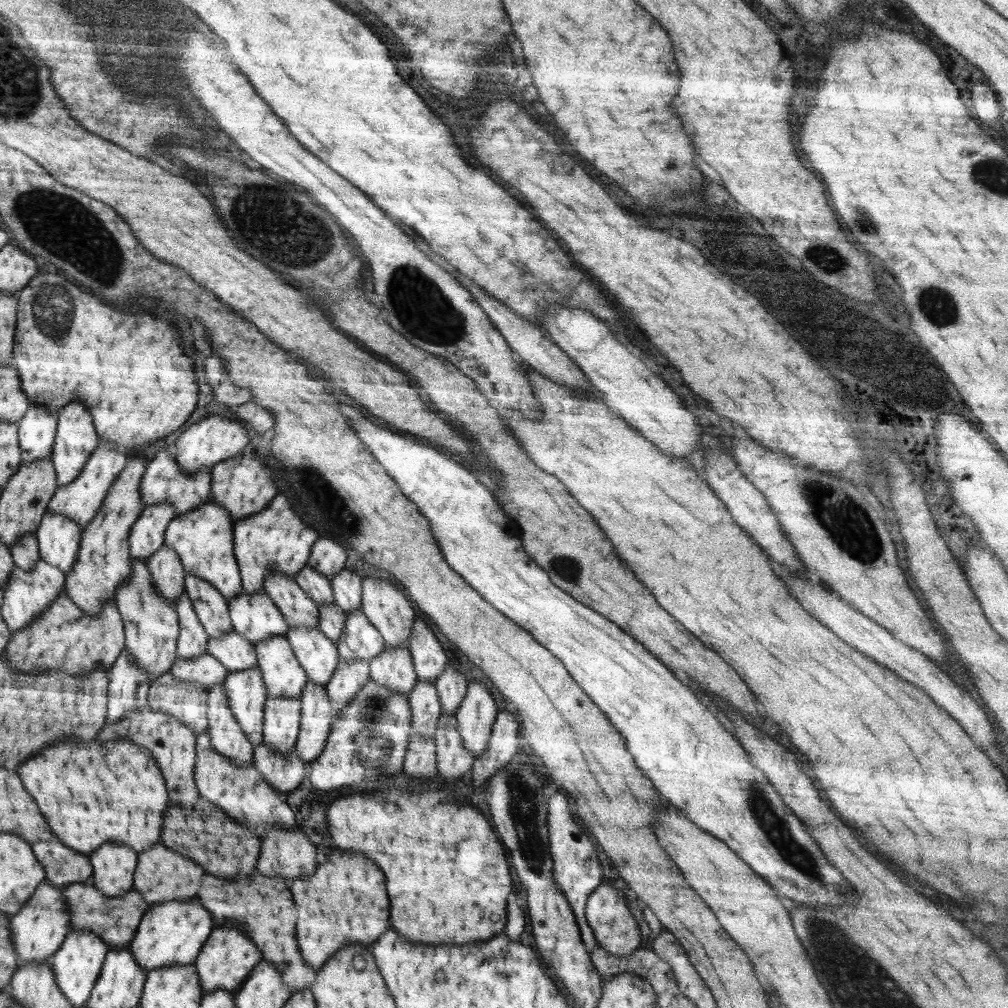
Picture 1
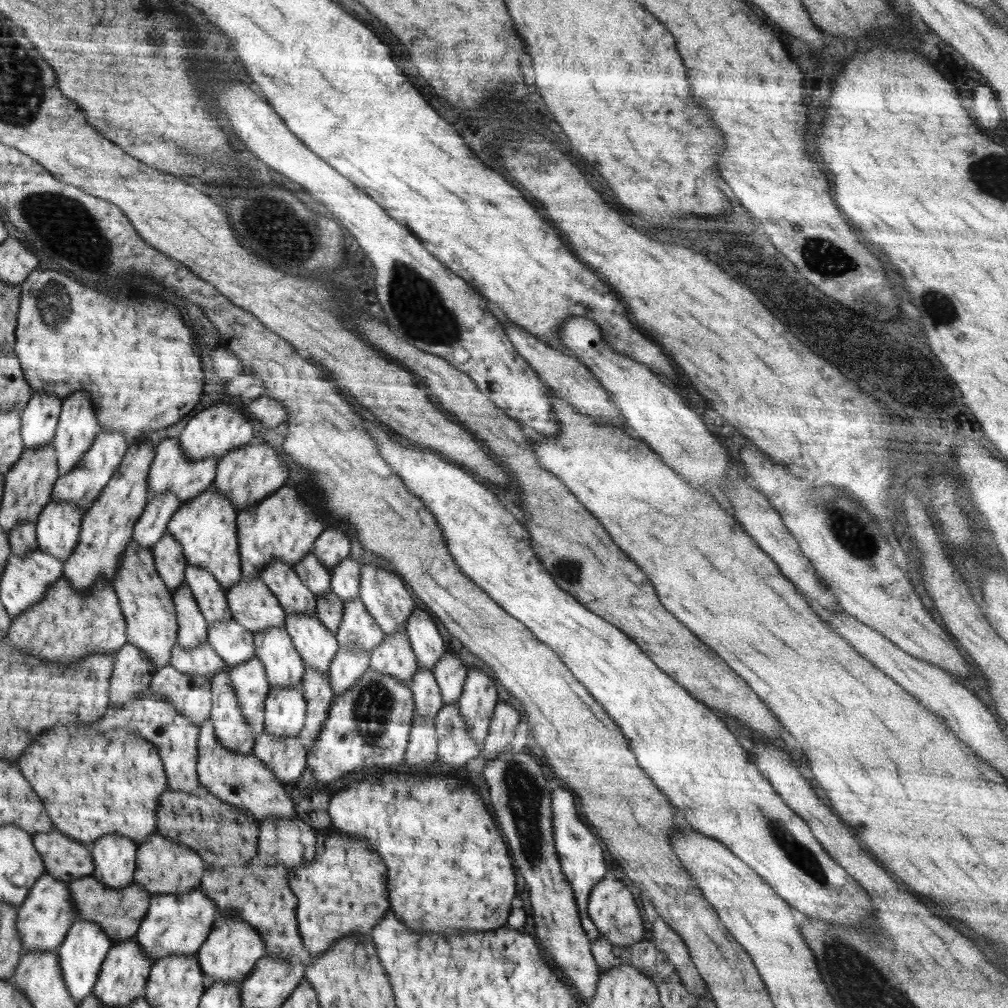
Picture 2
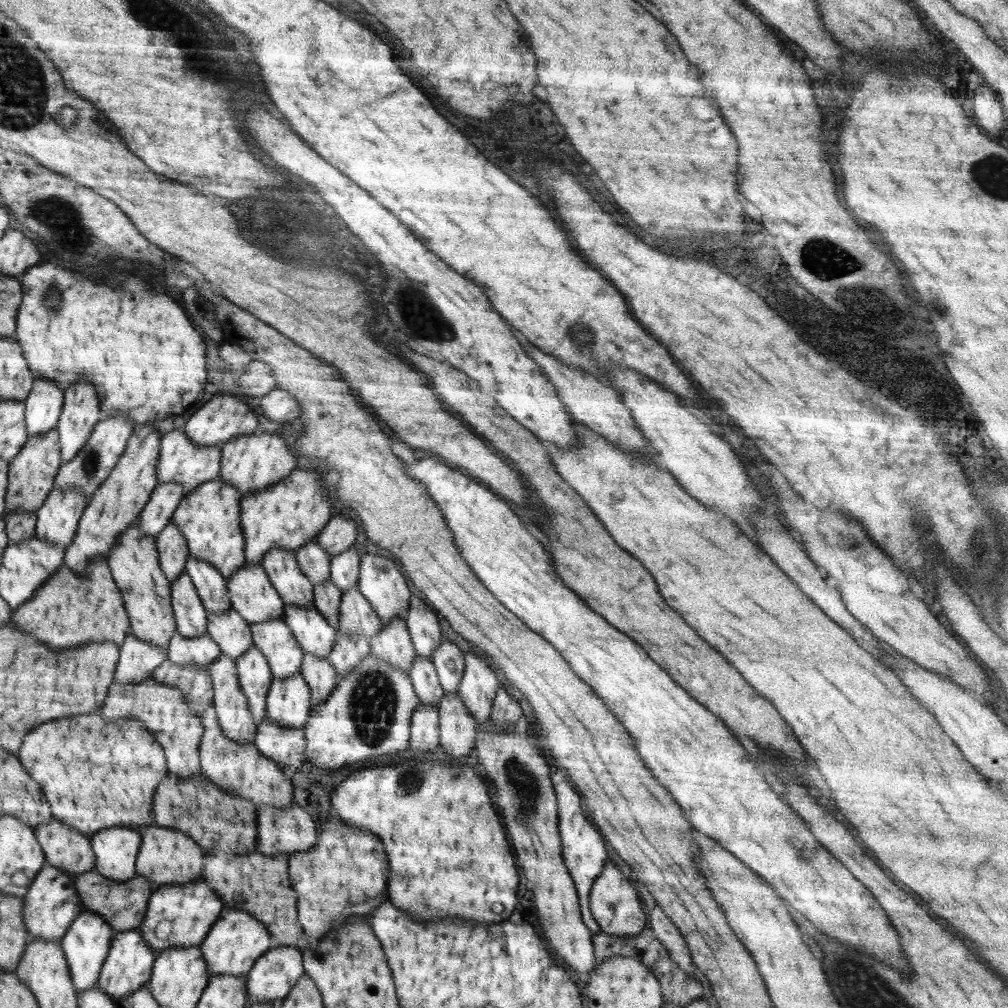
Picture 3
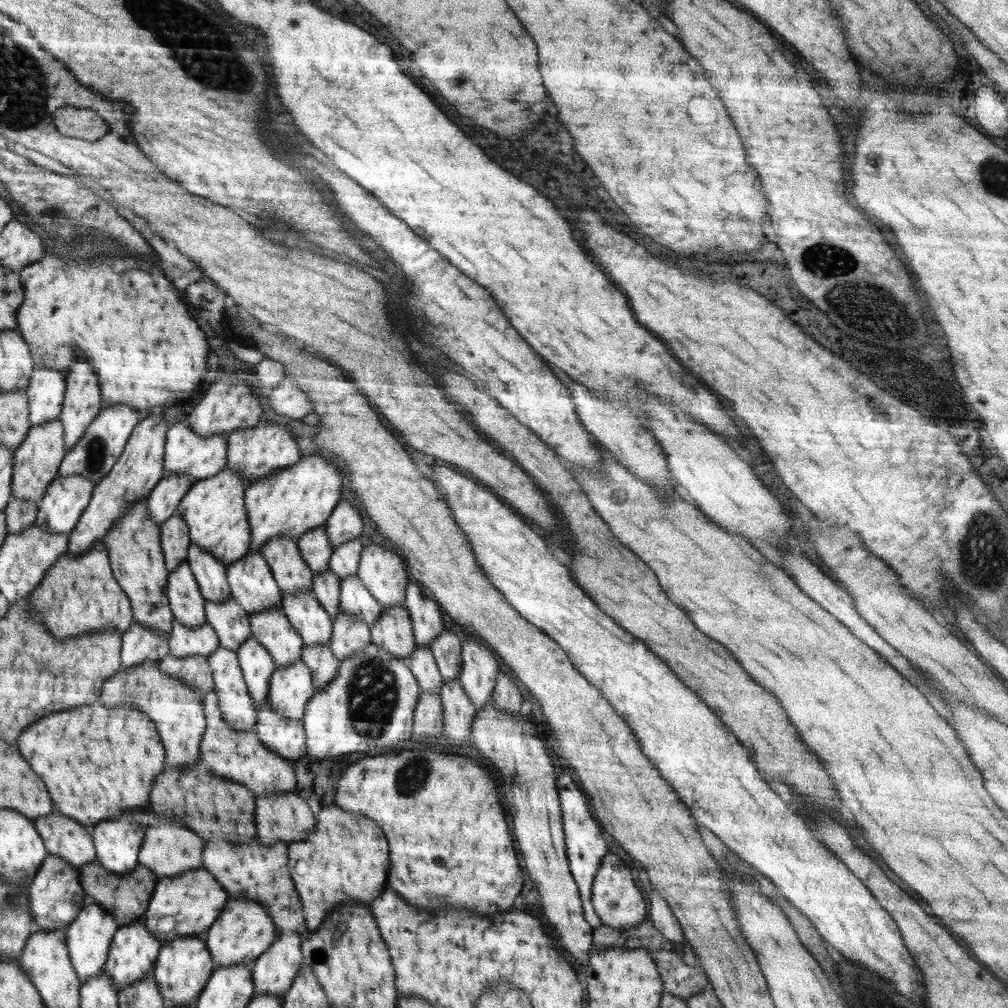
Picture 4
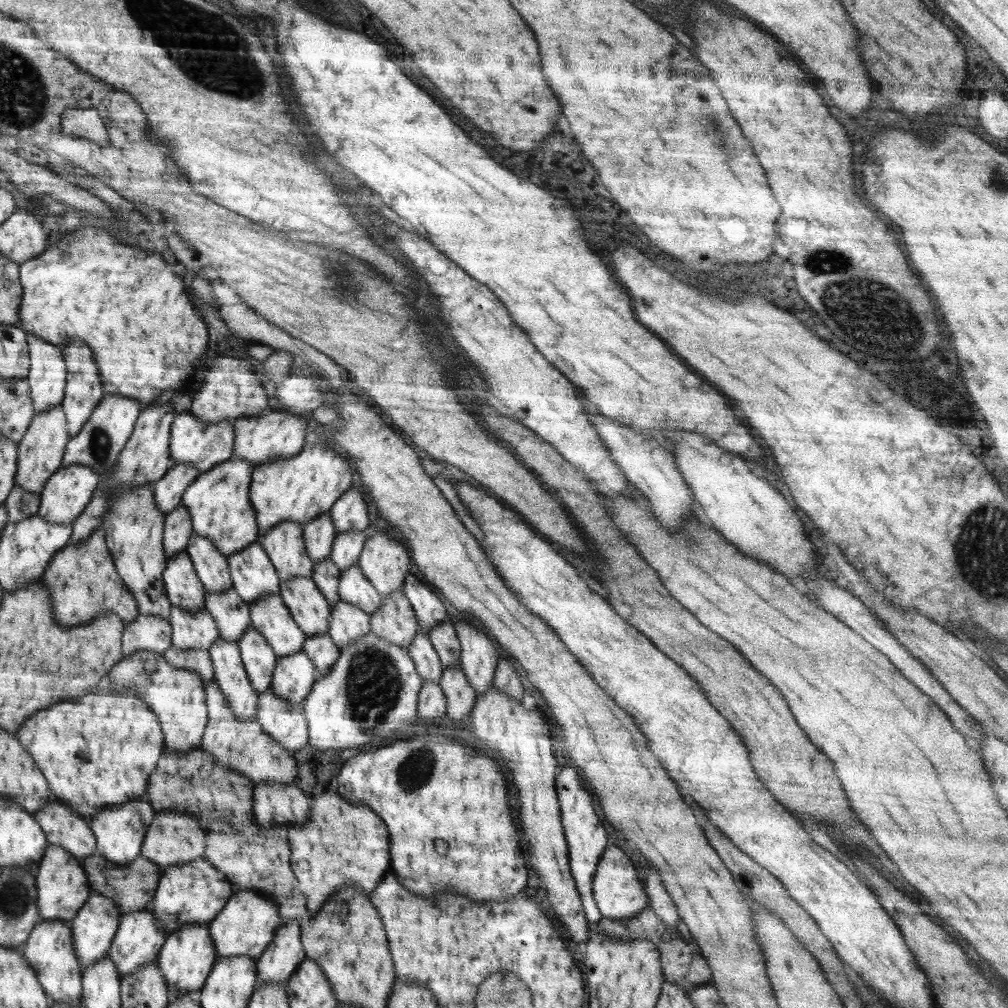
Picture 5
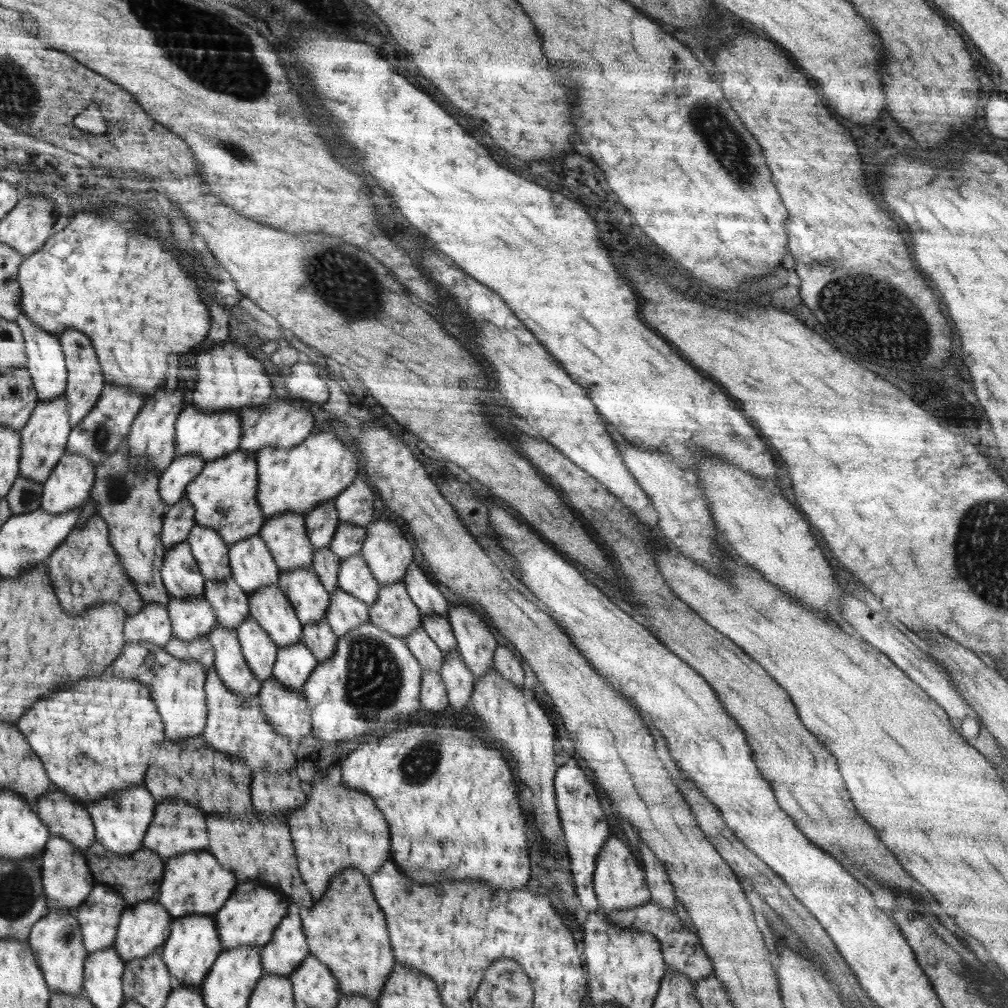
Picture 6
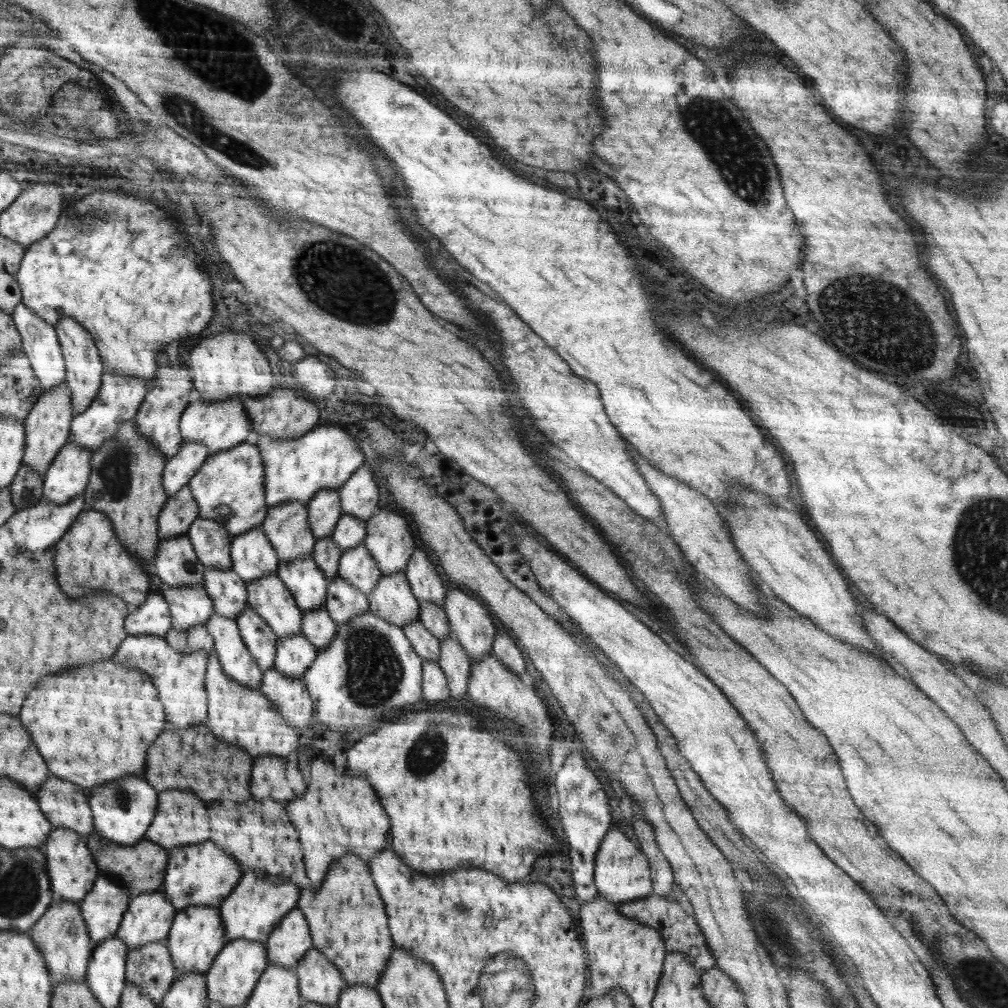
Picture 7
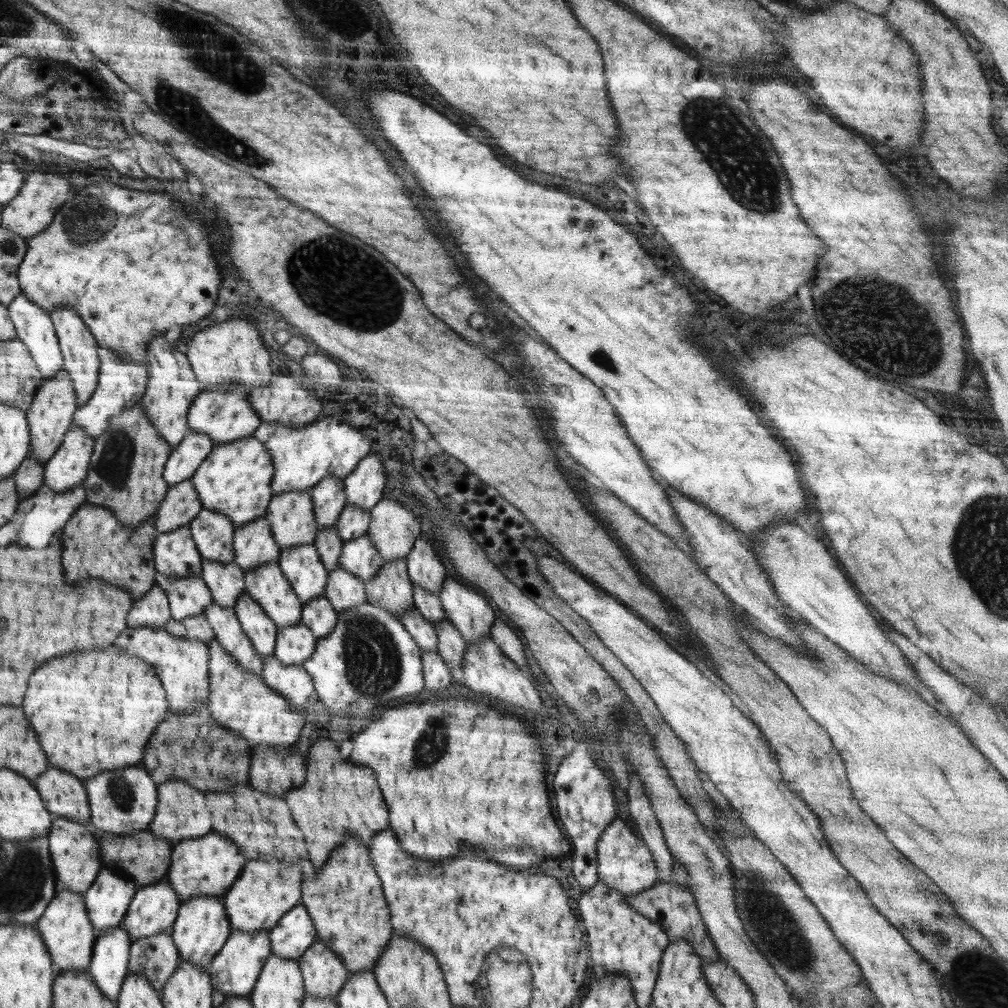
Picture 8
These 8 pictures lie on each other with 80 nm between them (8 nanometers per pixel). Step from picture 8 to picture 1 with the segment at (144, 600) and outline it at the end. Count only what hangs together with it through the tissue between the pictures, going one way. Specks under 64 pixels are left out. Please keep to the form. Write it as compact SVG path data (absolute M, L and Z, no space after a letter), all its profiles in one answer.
M128 650L122 652L117 662L108 671L110 672L110 686L107 687L106 723L115 723L123 719L128 713L139 711L143 706L146 706L150 682L147 672L140 670Z

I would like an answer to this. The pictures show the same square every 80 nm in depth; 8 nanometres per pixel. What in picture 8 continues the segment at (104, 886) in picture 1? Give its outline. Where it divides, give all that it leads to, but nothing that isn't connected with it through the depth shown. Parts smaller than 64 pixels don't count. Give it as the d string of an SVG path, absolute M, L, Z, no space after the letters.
M143 765L104 772L86 782L92 808L92 825L114 836L134 836L150 828L158 811L158 784Z

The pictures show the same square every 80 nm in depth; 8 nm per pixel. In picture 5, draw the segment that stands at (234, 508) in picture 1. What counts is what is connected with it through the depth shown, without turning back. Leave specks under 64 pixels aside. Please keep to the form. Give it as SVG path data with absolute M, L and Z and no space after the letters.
M286 410L269 411L268 414L240 418L233 422L235 428L234 455L252 466L270 464L272 460L290 460L303 450L306 436L306 419Z

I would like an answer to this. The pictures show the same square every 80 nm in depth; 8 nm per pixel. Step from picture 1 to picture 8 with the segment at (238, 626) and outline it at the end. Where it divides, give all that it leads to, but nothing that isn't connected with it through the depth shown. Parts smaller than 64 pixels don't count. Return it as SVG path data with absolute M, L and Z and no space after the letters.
M266 516L235 528L234 551L234 562L244 575L264 563L276 563L282 554Z

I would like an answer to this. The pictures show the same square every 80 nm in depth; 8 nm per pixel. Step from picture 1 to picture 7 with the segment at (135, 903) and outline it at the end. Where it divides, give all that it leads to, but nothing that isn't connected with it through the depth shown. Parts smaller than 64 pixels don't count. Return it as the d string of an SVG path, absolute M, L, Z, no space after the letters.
M97 838L95 841L88 842L88 849L94 853L95 863L99 866L100 876L112 876L112 880L116 880L118 884L124 884L132 893L133 898L138 895L148 894L152 890L156 890L158 886L162 886L164 874L167 874L166 864L168 864L168 854L166 849L160 848L158 844L152 844L150 840L140 840L136 846L118 846L108 842L106 838Z

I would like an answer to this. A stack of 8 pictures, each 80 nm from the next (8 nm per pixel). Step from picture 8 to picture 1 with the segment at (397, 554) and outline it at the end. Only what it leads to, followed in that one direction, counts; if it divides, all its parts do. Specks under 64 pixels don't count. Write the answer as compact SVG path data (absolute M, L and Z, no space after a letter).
M365 576L361 580L362 587L362 606L361 611L366 618L381 632L385 642L385 648L402 647L408 644L412 636L414 626L414 608L406 600L406 596L386 579L380 579L376 576Z

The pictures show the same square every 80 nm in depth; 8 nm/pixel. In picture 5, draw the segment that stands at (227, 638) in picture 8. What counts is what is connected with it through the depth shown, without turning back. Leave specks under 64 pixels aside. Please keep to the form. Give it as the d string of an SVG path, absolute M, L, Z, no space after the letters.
M218 637L208 652L214 661L215 682L222 689L228 706L240 720L254 719L258 693L244 668L239 643Z

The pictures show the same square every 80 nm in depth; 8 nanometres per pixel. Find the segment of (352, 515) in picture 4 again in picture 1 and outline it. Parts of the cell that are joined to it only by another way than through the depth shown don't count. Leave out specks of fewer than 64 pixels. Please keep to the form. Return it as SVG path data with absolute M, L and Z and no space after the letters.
M320 537L311 552L309 565L332 580L346 564L346 550L332 537Z

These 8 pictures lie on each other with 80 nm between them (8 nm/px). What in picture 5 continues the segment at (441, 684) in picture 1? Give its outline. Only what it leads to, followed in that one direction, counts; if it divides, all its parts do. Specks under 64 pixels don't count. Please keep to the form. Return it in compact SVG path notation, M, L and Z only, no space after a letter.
M449 621L433 626L427 636L440 657L444 671L452 667L460 667L461 644L453 624Z

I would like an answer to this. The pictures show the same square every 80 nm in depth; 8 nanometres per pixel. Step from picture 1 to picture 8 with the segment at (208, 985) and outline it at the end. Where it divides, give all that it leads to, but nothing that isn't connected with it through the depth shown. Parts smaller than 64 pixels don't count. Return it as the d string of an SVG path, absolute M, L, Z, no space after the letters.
M286 859L251 860L246 862L242 876L223 897L232 931L270 932L291 910L302 903L302 876Z

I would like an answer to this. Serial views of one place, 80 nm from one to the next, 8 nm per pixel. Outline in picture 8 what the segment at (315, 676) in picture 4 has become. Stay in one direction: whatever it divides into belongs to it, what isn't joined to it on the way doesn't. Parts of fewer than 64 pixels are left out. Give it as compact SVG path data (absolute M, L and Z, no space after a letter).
M324 593L313 599L303 604L301 621L318 640L334 630L338 615Z

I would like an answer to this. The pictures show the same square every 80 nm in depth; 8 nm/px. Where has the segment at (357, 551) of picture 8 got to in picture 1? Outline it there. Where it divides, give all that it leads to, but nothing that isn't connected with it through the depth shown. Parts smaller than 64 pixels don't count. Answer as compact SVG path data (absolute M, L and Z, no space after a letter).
M360 610L347 614L344 630L335 643L339 647L340 661L369 660L385 649L381 632Z

